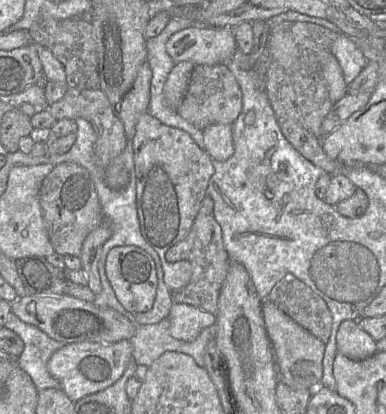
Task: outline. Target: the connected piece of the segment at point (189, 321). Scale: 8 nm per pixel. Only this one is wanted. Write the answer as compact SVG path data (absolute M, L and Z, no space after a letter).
M173 303L167 319L170 335L184 342L191 342L200 332L216 322L213 314L184 303Z

